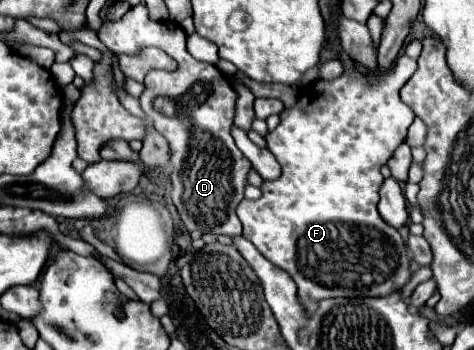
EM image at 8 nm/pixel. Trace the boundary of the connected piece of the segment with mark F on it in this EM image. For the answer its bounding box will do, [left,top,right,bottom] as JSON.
[237,54,417,312]

